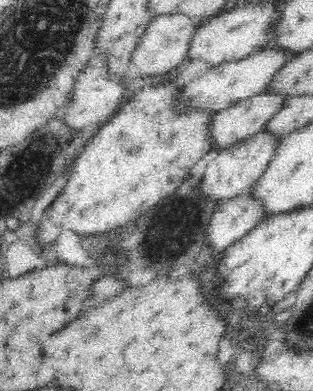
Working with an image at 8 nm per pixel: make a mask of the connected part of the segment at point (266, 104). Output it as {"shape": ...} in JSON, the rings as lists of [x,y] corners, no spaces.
{"shape":[[[261,92],[212,115],[206,132],[210,151],[228,150],[237,142],[262,132],[264,124],[281,110],[283,102],[285,98]]]}

